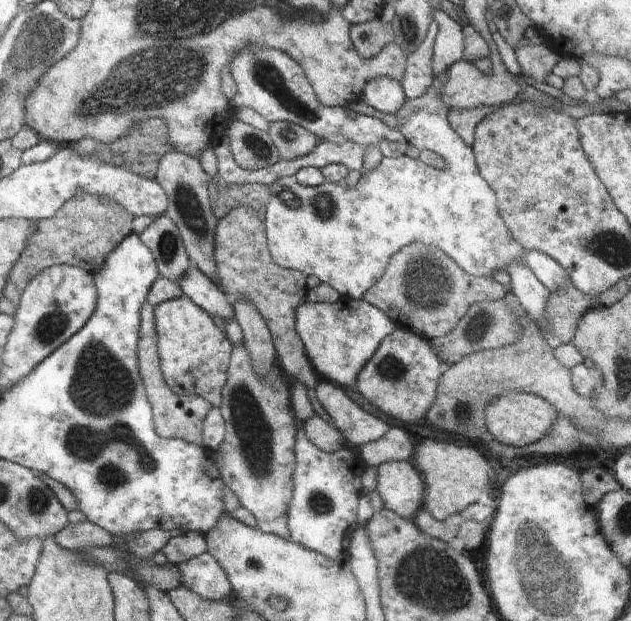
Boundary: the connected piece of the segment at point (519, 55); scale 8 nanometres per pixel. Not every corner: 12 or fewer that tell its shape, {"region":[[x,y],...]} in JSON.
{"region":[[549,43],[515,49],[522,75],[545,83],[561,59]]}

